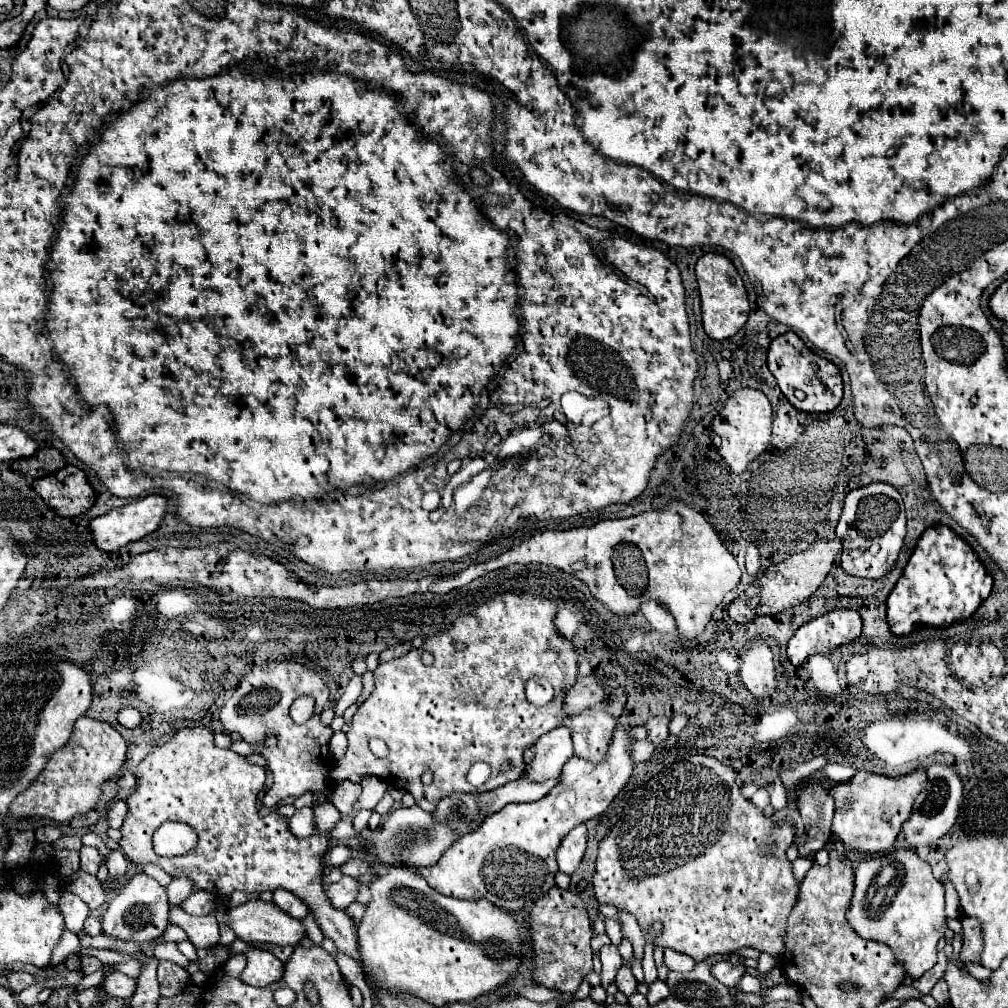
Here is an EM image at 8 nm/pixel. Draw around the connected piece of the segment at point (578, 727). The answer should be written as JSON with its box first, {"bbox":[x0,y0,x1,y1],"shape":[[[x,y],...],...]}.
{"bbox":[570,705,616,765],"shape":[[[598,705],[572,717],[570,729],[576,755],[598,765],[606,759],[606,751],[616,729],[616,719]]]}

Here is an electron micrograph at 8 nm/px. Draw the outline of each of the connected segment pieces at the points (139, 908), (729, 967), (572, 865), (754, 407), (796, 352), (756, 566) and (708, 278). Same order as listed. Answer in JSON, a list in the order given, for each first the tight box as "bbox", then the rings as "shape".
[{"bbox":[102,873,170,943],"shape":[[[136,873],[128,879],[120,893],[112,895],[112,901],[102,919],[102,933],[120,941],[148,943],[164,933],[164,929],[168,927],[168,913],[170,907],[166,901],[166,889],[146,873]]]},{"bbox":[710,961,746,987],"shape":[[[720,961],[720,963],[714,963],[710,971],[714,971],[714,977],[716,977],[722,985],[734,987],[734,985],[740,981],[740,977],[746,973],[746,967],[742,967],[742,965],[736,967],[736,965],[732,965],[730,961]]]},{"bbox":[558,825,588,875],"shape":[[[578,825],[574,827],[562,841],[560,849],[558,849],[558,865],[560,865],[560,871],[566,873],[566,875],[572,875],[582,857],[584,857],[584,851],[586,851],[586,843],[588,843],[588,829],[586,825]]]},{"bbox":[710,389,772,473],"shape":[[[738,389],[724,405],[718,417],[712,421],[710,437],[722,459],[734,473],[742,473],[750,461],[768,451],[772,433],[772,407],[766,395],[758,389]]]},{"bbox":[768,331,842,413],"shape":[[[792,331],[776,337],[768,349],[768,369],[776,377],[778,387],[786,399],[806,413],[830,413],[842,401],[842,377],[840,369],[828,359],[812,353],[806,343]]]},{"bbox":[746,545,760,577],"shape":[[[750,545],[748,551],[746,551],[746,569],[752,577],[756,577],[758,571],[760,571],[760,553],[754,545]]]},{"bbox":[696,253,750,341],"shape":[[[706,253],[696,263],[696,277],[700,285],[700,299],[702,299],[702,321],[708,337],[722,341],[736,335],[748,319],[750,301],[742,277],[738,275],[734,263],[726,255]]]}]

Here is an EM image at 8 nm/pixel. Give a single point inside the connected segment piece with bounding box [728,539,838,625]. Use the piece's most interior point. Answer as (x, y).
(786, 584)

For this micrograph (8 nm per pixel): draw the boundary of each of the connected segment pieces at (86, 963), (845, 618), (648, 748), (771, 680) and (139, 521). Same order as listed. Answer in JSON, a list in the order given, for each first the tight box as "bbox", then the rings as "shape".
[{"bbox":[81,956,102,975],"shape":[[[94,956],[81,957],[81,970],[85,975],[89,975],[102,967],[102,963]]]},{"bbox":[788,609,862,667],"shape":[[[834,609],[802,625],[788,643],[788,659],[802,667],[812,655],[826,655],[860,637],[862,619],[854,609]]]},{"bbox":[630,739,654,763],"shape":[[[646,739],[642,741],[634,741],[630,745],[630,757],[634,759],[634,763],[642,763],[642,761],[648,761],[650,755],[654,751],[654,745],[650,745]]]},{"bbox":[742,641,776,699],"shape":[[[756,641],[742,655],[742,683],[756,699],[770,699],[776,693],[776,665],[766,643]]]},{"bbox":[90,495,166,553],"shape":[[[148,495],[144,499],[136,499],[136,501],[132,501],[132,503],[124,505],[124,507],[112,509],[110,513],[94,517],[92,523],[90,523],[92,539],[94,539],[96,547],[106,551],[106,553],[118,551],[120,547],[124,547],[124,545],[128,545],[132,541],[138,541],[144,535],[156,531],[162,517],[164,517],[164,511],[166,511],[166,499],[162,495]]]}]

